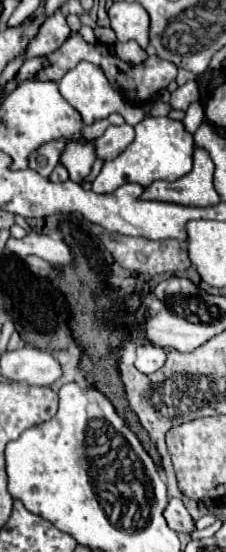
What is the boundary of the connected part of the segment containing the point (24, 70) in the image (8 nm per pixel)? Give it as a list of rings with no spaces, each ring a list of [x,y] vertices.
[[[38,56],[38,58],[30,58],[30,60],[26,60],[24,66],[18,70],[16,80],[18,80],[18,82],[22,82],[22,80],[30,80],[30,78],[44,66],[44,62],[46,62],[46,60],[40,58],[40,56]]]

